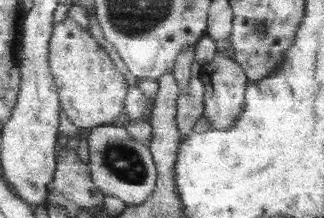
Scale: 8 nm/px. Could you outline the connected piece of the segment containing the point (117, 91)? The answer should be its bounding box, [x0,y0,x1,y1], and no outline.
[49,19,128,129]

